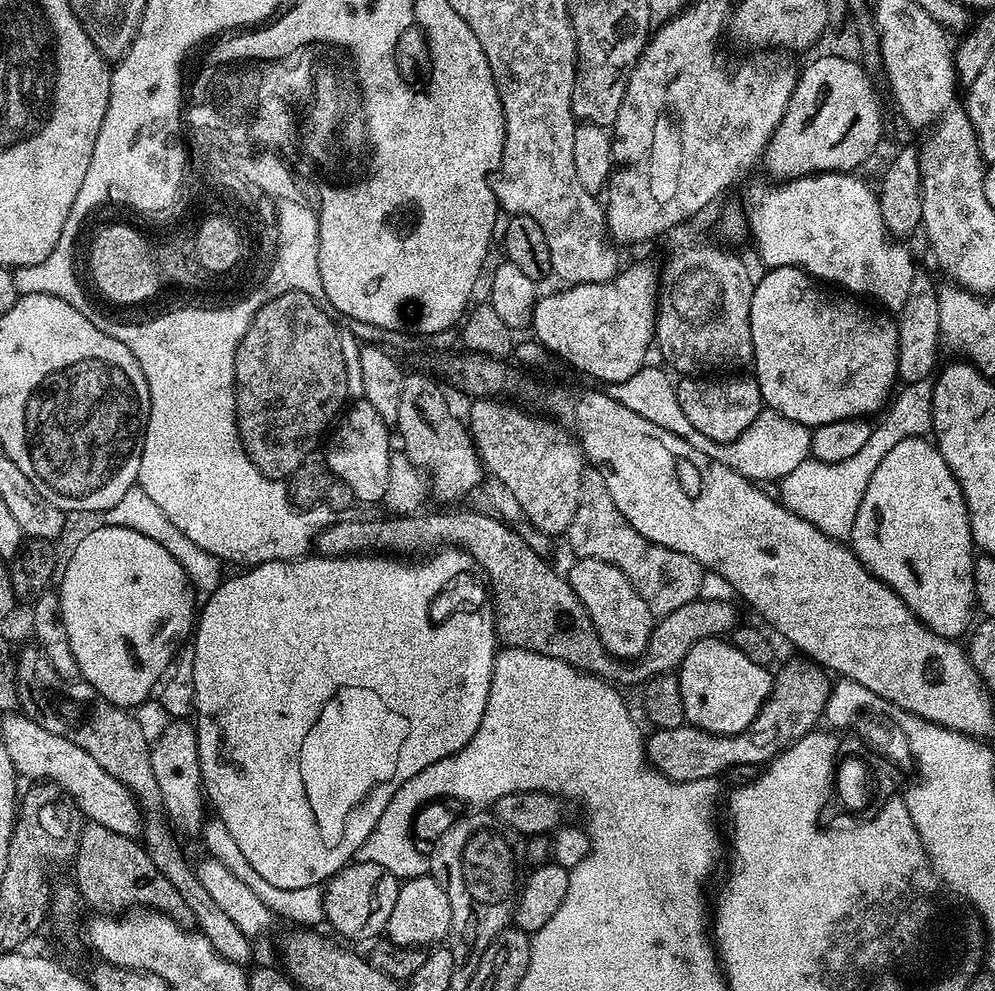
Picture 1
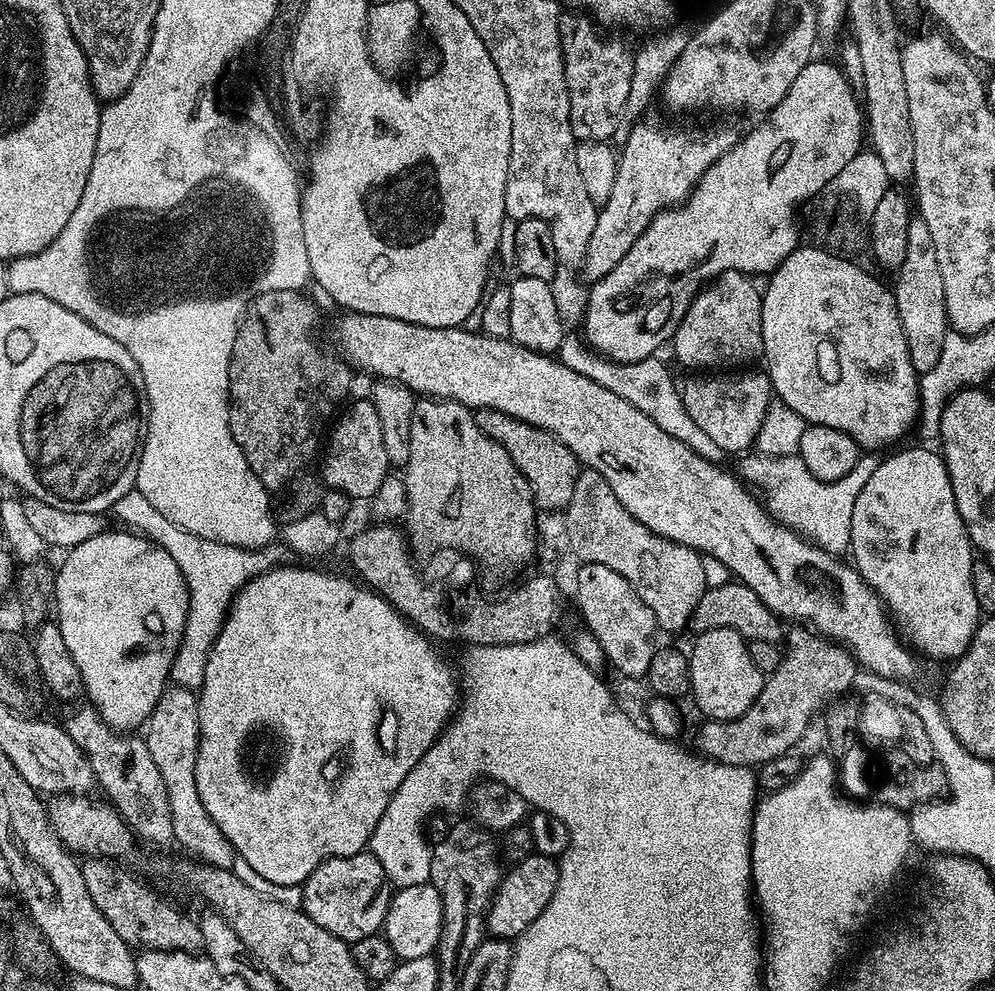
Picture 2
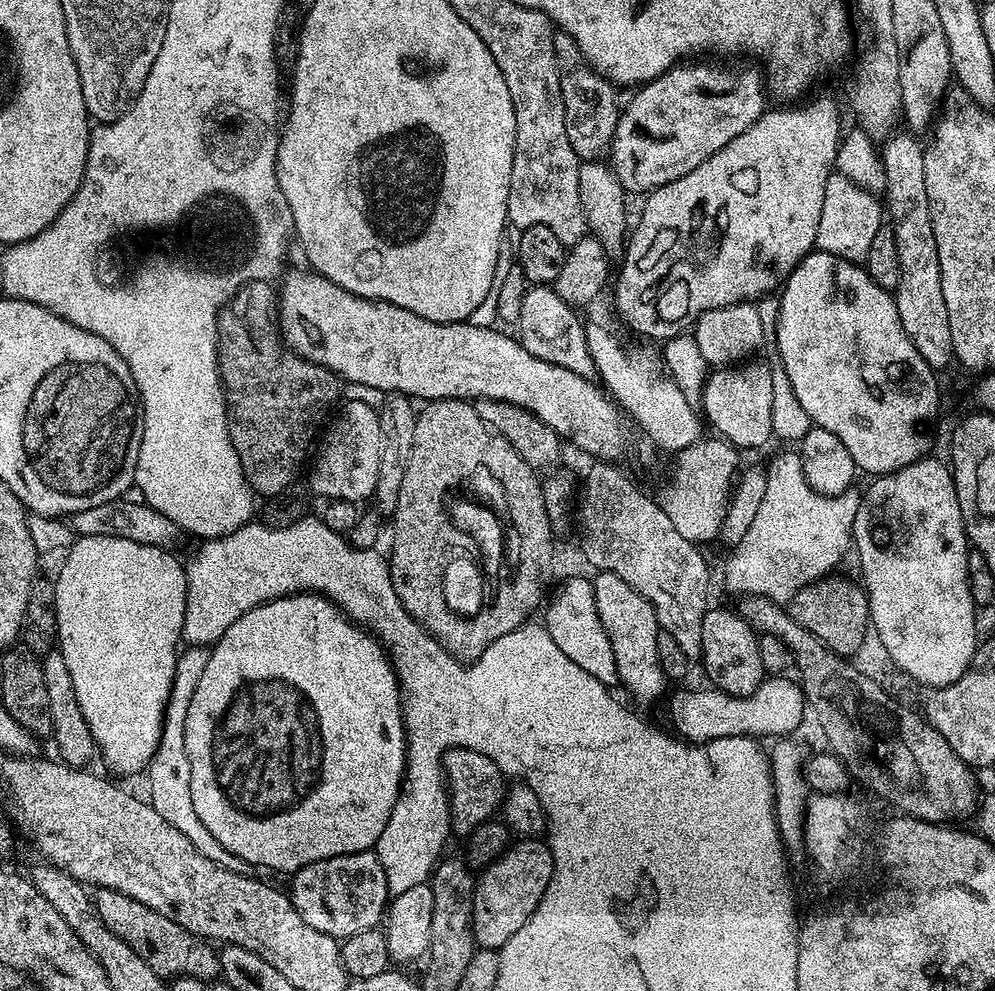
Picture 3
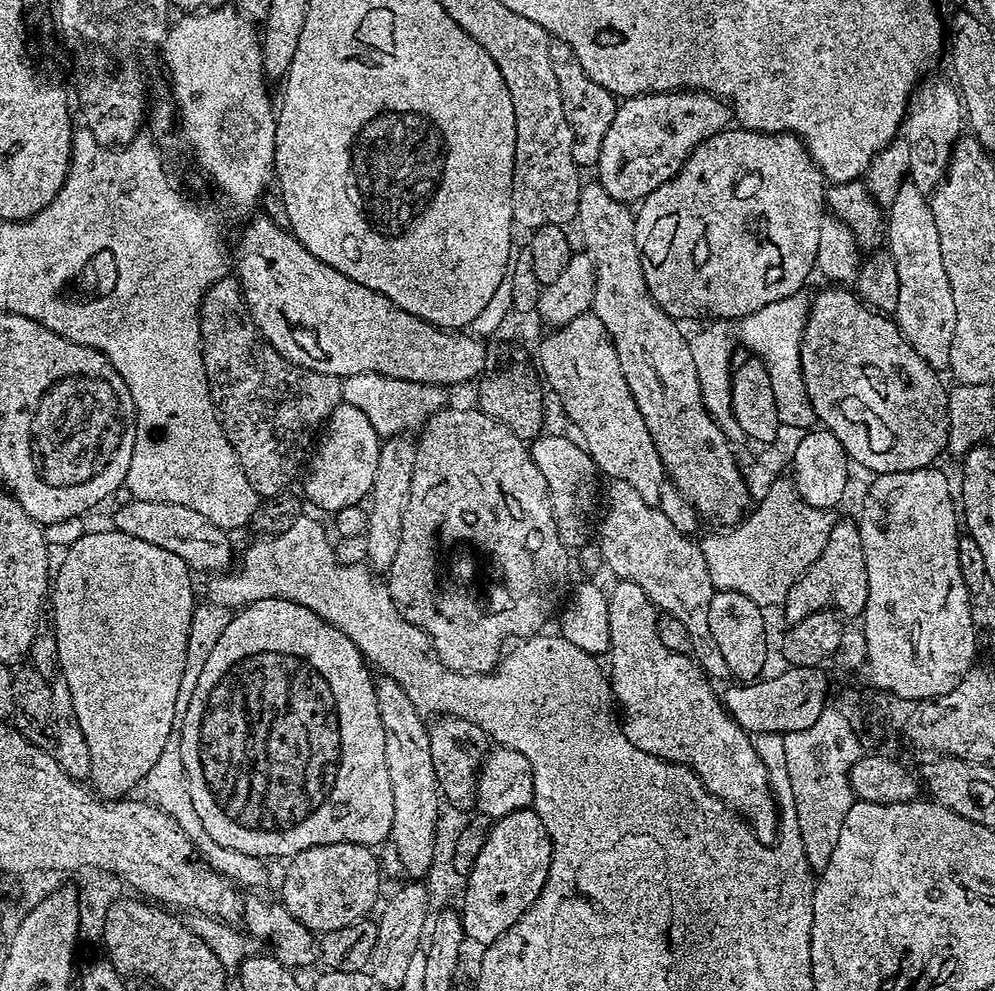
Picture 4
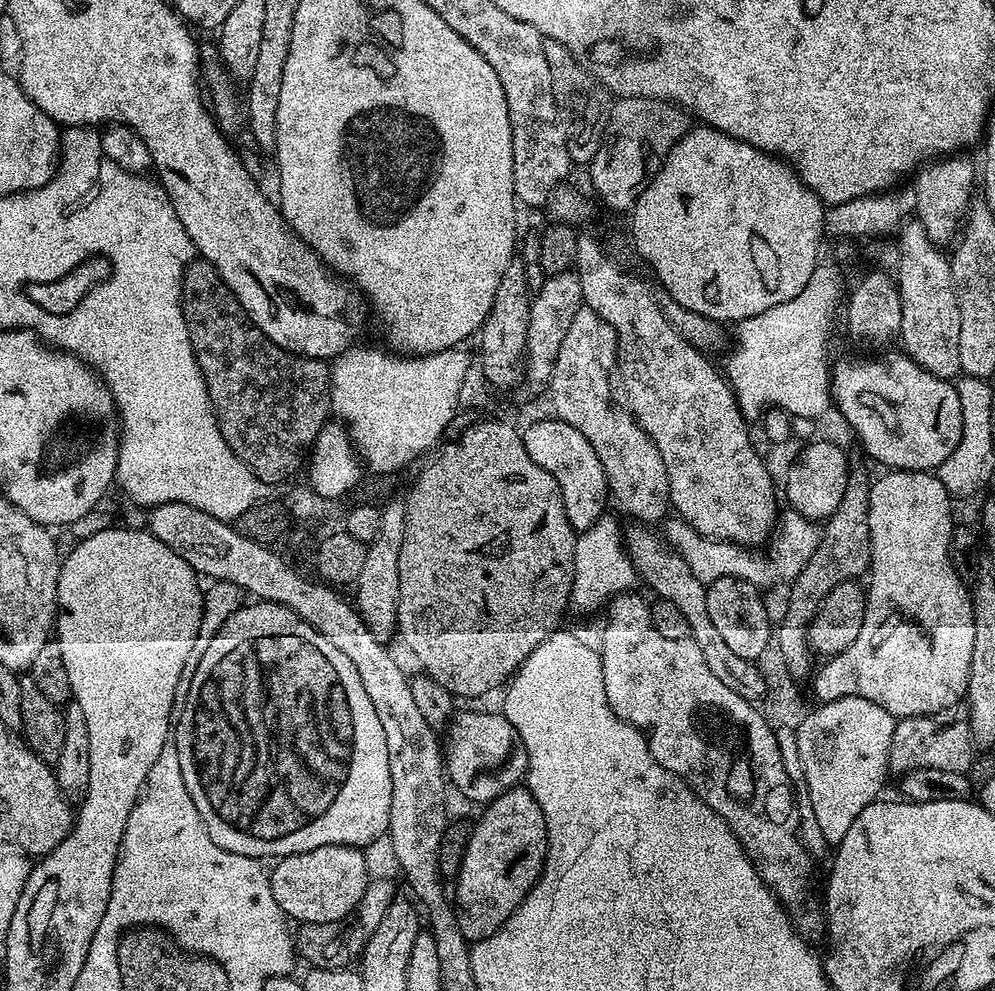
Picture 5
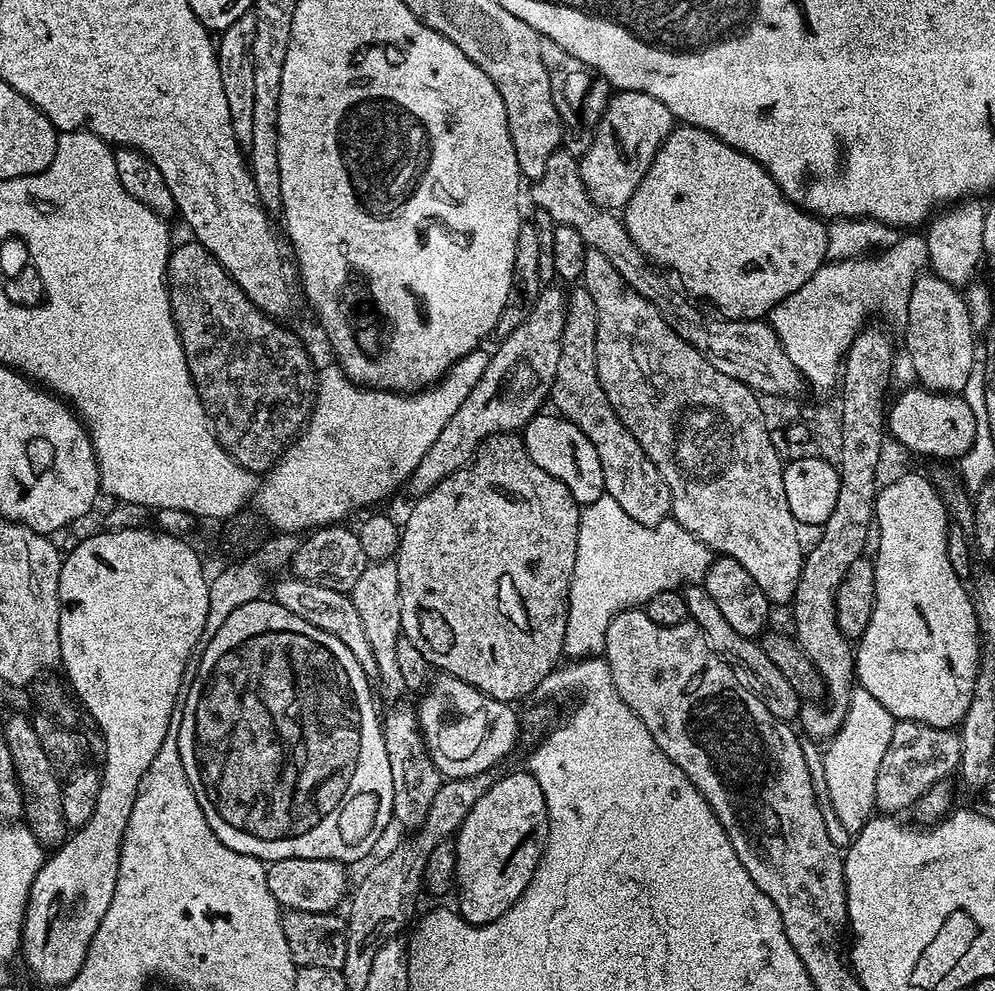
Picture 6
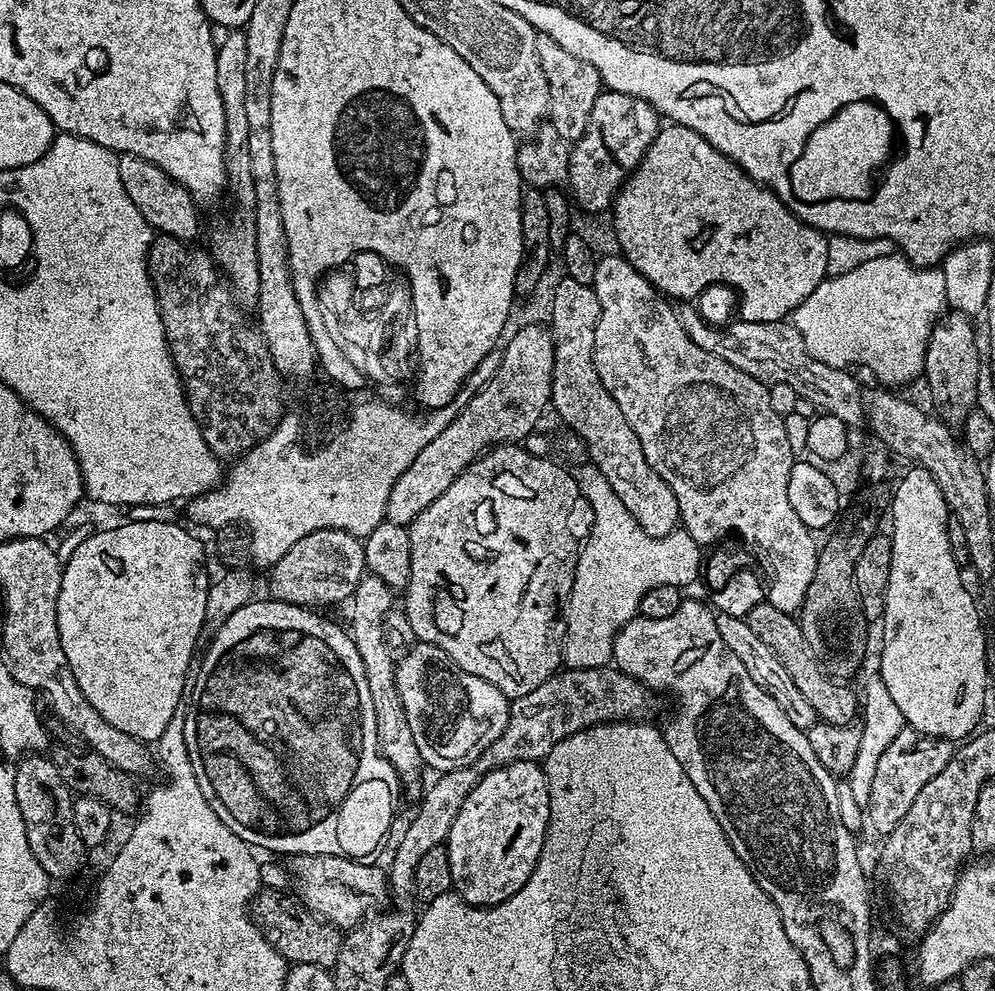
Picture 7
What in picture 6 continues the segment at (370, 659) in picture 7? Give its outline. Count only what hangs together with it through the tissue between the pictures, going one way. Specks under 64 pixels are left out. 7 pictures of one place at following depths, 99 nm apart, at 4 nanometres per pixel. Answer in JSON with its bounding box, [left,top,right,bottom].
[351,559,405,696]

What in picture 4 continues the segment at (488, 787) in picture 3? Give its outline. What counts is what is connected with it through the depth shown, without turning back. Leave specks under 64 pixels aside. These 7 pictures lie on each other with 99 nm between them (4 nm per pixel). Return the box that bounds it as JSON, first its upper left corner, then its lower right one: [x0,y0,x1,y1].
[427,715,490,813]

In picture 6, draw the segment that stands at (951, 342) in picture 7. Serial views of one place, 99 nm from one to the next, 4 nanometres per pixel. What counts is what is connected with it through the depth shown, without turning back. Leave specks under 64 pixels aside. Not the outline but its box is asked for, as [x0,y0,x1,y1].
[903,274,977,394]

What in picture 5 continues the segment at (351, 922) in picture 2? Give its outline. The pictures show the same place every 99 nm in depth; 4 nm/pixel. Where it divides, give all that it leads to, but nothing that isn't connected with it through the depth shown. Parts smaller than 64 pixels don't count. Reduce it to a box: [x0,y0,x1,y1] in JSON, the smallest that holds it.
[268,844,370,924]

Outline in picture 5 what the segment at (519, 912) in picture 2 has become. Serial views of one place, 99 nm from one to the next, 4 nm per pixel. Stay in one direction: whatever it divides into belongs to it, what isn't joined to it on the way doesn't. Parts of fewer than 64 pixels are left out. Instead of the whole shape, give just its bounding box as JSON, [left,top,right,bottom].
[454,786,548,942]

